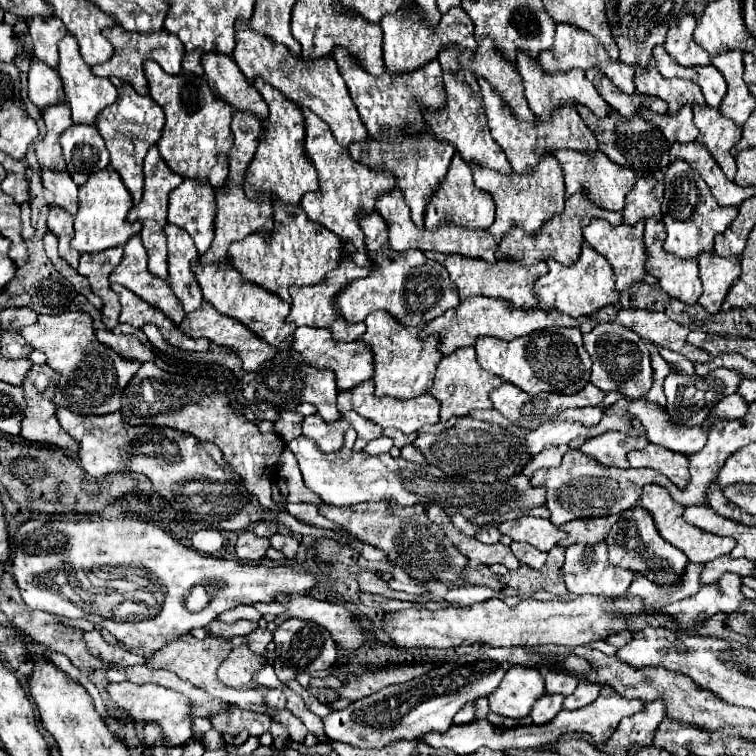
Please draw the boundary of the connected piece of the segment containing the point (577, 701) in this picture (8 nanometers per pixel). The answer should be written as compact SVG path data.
M580 680L576 692L566 696L564 708L566 710L576 710L576 708L582 708L582 706L588 706L588 704L592 704L598 698L598 694L600 694L600 684Z

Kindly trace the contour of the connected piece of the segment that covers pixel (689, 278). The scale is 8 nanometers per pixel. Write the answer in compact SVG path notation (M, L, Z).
M646 218L644 244L648 250L646 272L658 278L658 286L670 294L672 298L684 304L696 304L702 294L702 284L698 278L698 262L696 258L674 258L674 254L666 254L664 244L664 222L656 218Z

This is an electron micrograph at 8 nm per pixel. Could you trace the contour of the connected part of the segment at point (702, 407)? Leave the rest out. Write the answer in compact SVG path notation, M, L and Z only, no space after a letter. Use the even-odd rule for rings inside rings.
M726 368L710 370L710 374L706 374L706 376L668 374L668 378L664 382L664 394L668 396L668 400L672 400L672 420L680 422L680 424L688 424L688 426L696 426L696 424L704 422L704 418L710 414L710 410L724 396L730 396L738 390L740 382L742 382L742 374L738 374L738 370L726 370Z

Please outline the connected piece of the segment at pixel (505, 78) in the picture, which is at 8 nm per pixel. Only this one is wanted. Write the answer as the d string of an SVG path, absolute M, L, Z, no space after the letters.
M482 38L478 44L478 54L466 54L466 50L442 50L442 54L438 54L438 60L442 64L444 70L452 70L452 68L470 68L472 72L478 72L480 76L484 76L490 84L496 86L496 90L500 92L500 96L504 98L504 102L512 108L512 112L526 120L526 122L534 122L534 114L528 110L528 102L522 90L522 78L516 70L514 62L506 62L506 58L502 58L502 54L498 54L498 48L492 46L494 42L490 42L490 38Z

